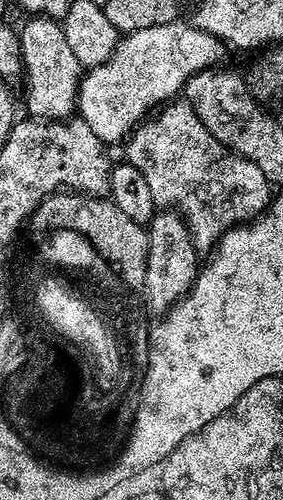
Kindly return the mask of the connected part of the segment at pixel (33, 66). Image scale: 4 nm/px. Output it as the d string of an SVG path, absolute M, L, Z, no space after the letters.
M31 17L19 31L23 75L27 79L27 111L33 119L62 121L72 118L77 111L81 68L69 41L65 41L62 22L46 17Z

